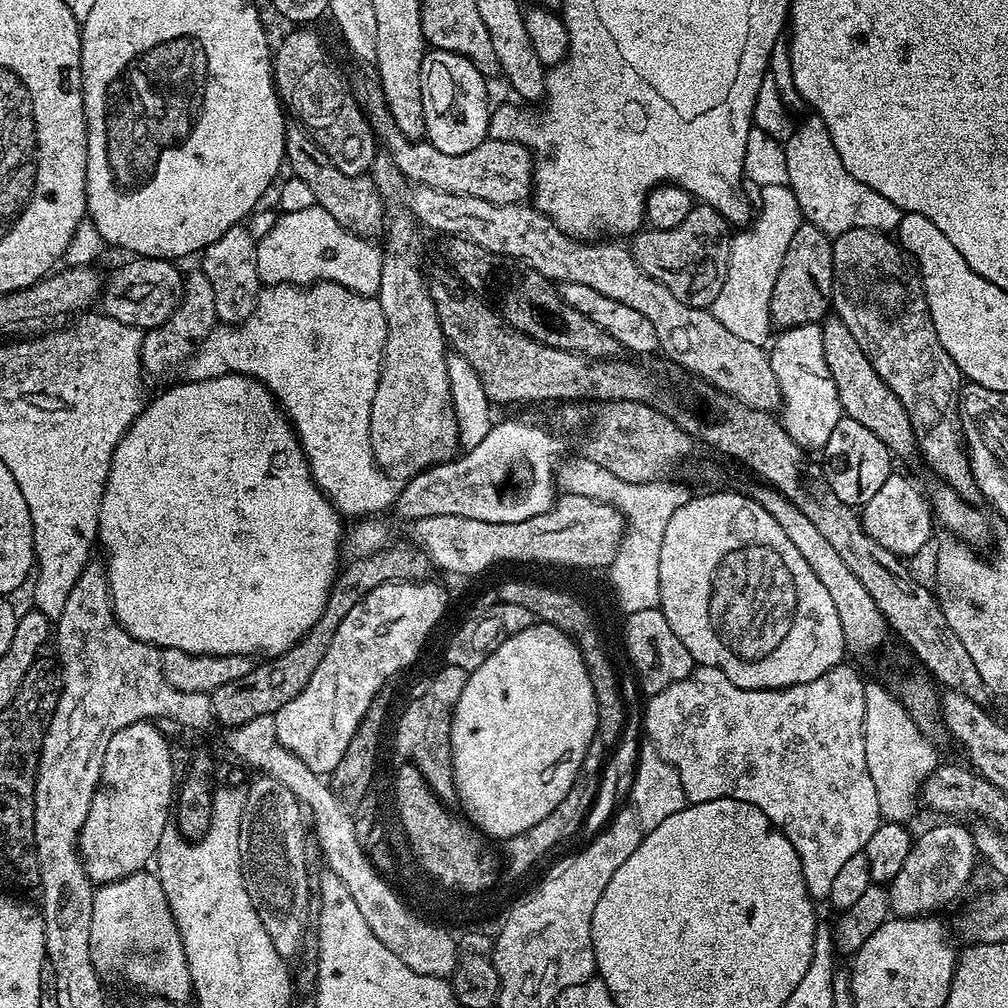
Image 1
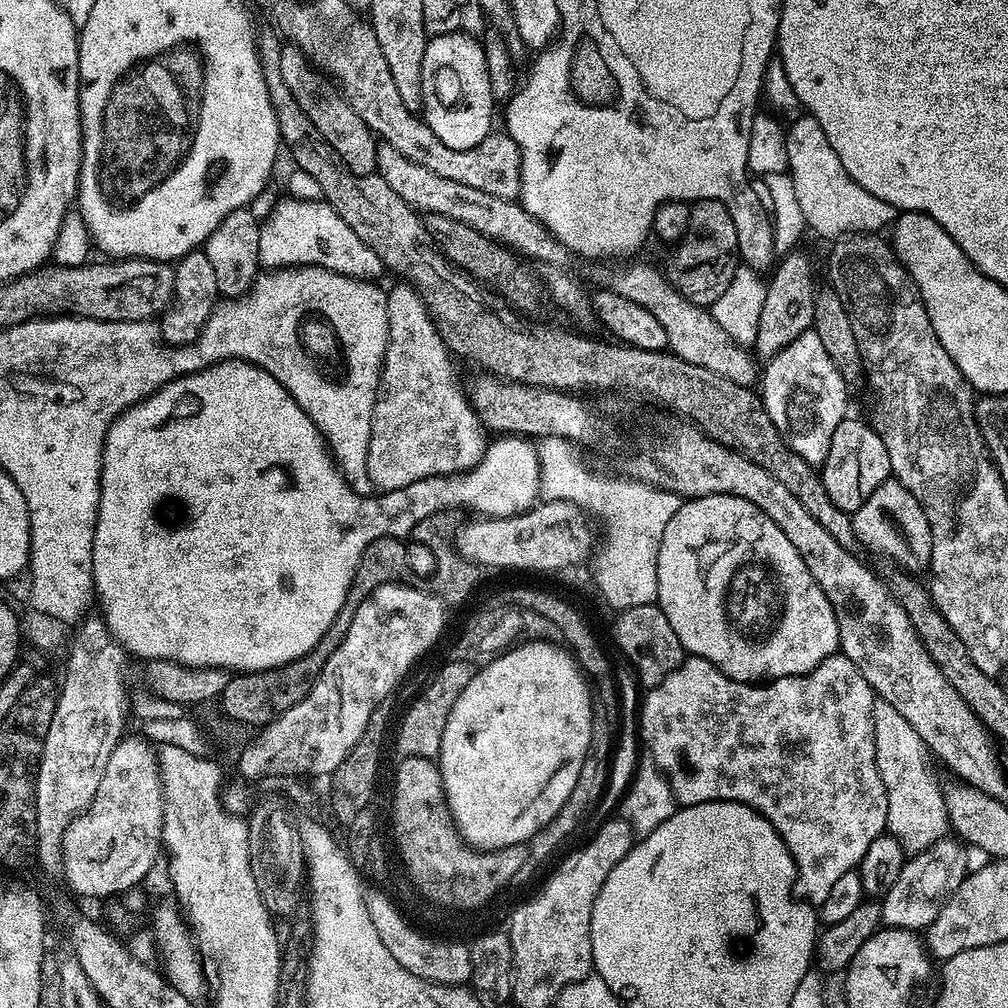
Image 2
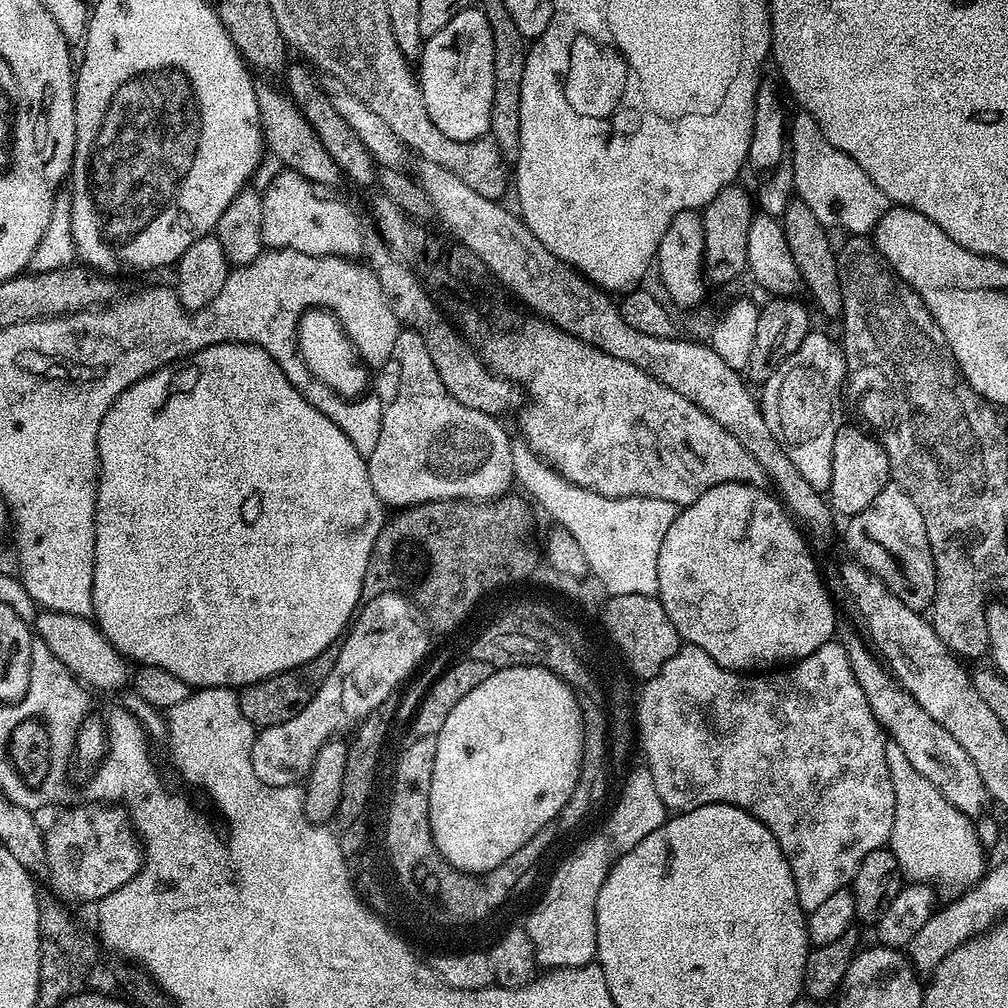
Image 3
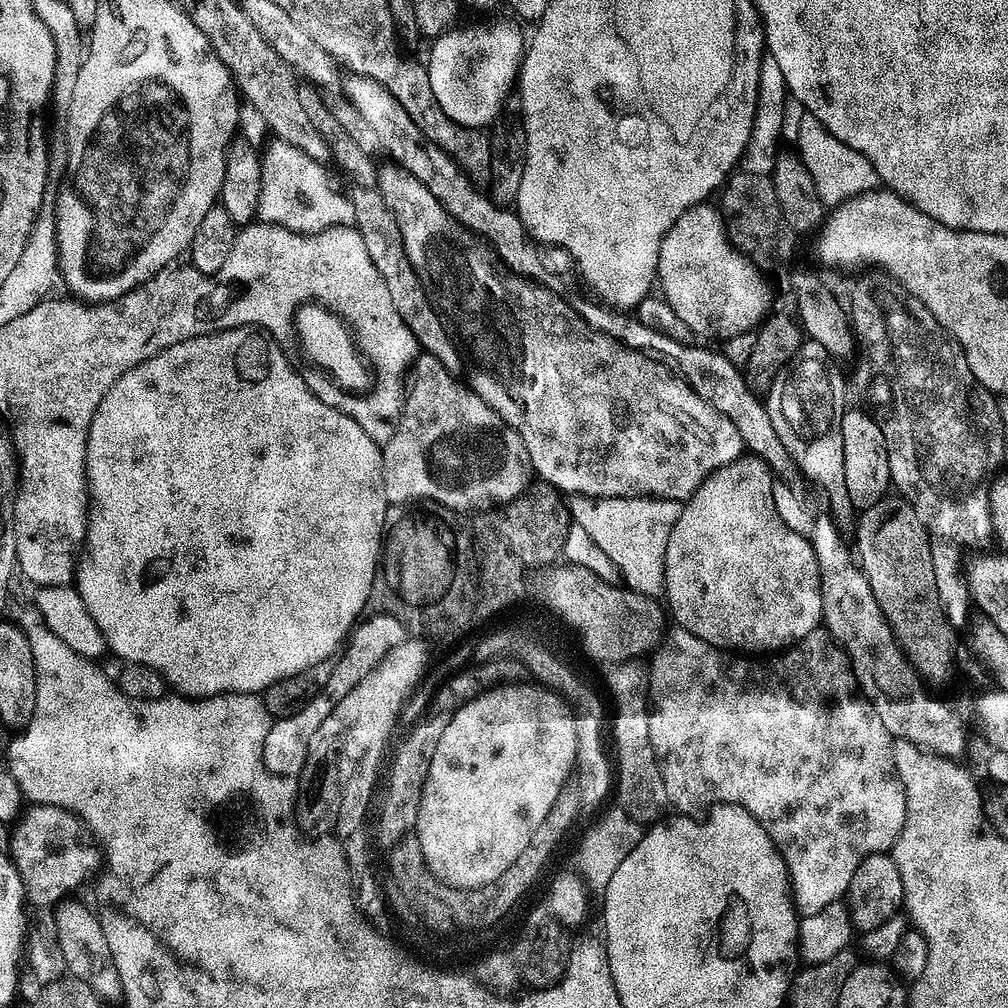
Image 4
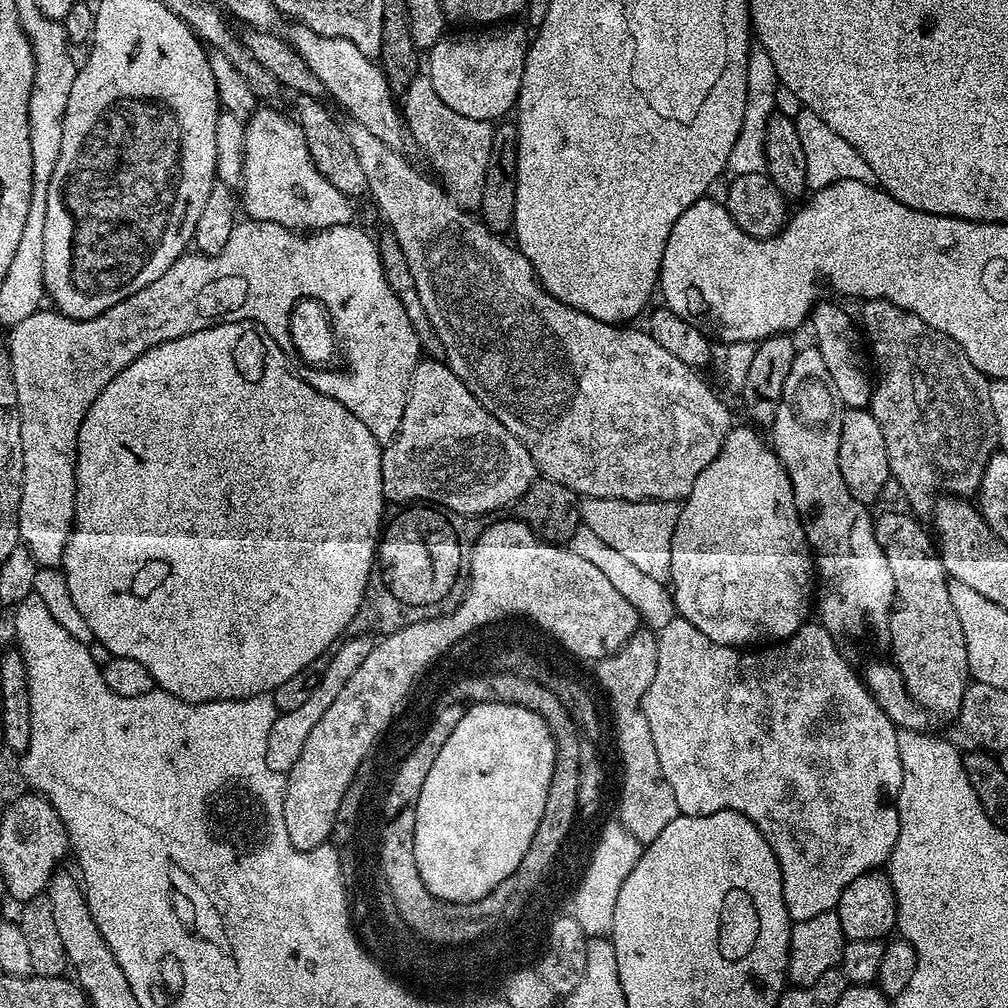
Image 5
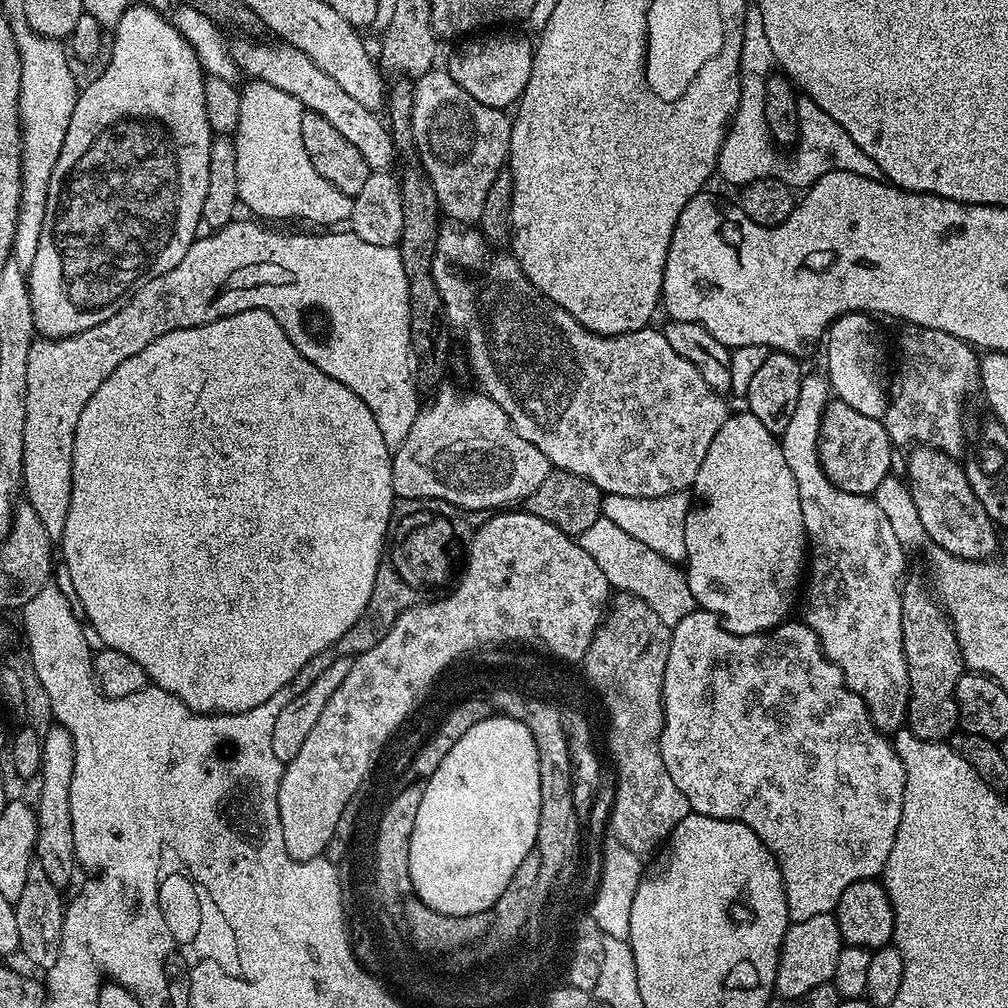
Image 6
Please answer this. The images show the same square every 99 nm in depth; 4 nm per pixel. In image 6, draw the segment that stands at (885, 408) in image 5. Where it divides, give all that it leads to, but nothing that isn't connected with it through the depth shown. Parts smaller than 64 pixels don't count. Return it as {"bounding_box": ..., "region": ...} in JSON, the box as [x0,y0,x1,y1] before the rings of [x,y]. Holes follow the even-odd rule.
{"bounding_box":[884,326,980,457],"region":[[[915,326],[905,329],[900,336],[900,369],[893,380],[891,377],[890,399],[884,412],[886,434],[897,449],[927,446],[959,457],[965,451],[964,403],[972,391],[980,388],[977,353],[954,334]]]}

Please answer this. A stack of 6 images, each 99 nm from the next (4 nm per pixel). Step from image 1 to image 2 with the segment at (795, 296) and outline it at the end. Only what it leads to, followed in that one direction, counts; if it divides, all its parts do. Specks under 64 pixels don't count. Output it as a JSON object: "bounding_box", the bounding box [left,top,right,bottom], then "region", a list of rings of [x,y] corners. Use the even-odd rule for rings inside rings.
{"bounding_box":[754,250,818,362],"region":[[[792,250],[784,261],[771,269],[766,280],[766,302],[762,302],[762,315],[758,318],[758,338],[754,345],[757,361],[767,362],[774,359],[798,334],[809,331],[814,318],[814,298],[818,291],[816,280],[812,277],[812,264],[800,253]],[[780,264],[780,265],[779,265]],[[756,351],[756,352],[755,352]]]}

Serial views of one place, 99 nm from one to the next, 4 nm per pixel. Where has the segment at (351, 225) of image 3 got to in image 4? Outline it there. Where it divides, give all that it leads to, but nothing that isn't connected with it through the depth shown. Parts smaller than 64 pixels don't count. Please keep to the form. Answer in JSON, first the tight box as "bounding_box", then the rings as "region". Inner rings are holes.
{"bounding_box":[256,142,352,234],"region":[[[272,142],[268,153],[263,153],[260,169],[262,182],[256,211],[259,223],[274,224],[299,234],[317,234],[347,225],[352,220],[347,195],[340,193],[339,196],[326,180],[324,170],[293,147]]]}

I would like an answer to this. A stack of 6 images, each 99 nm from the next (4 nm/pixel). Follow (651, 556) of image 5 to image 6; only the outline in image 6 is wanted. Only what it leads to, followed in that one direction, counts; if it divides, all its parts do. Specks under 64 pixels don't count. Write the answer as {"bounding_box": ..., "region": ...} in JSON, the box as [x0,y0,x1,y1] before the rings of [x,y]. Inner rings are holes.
{"bounding_box":[602,492,693,562],"region":[[[688,492],[666,494],[662,498],[626,498],[625,496],[605,495],[602,500],[603,519],[614,522],[630,538],[638,538],[650,550],[662,554],[673,562],[687,561],[686,518],[692,508],[693,497]]]}

